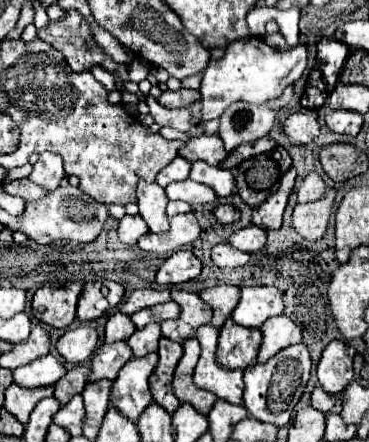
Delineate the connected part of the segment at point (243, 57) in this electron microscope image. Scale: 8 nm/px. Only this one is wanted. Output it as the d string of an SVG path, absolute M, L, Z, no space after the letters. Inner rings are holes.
M248 36L244 40L236 40L228 44L224 58L220 60L210 60L208 68L204 70L202 78L202 114L200 122L220 118L222 112L232 104L232 102L250 102L250 104L262 104L268 100L278 98L286 86L294 84L300 80L308 64L308 48L306 44L298 44L294 50L280 52L270 48L262 38Z

